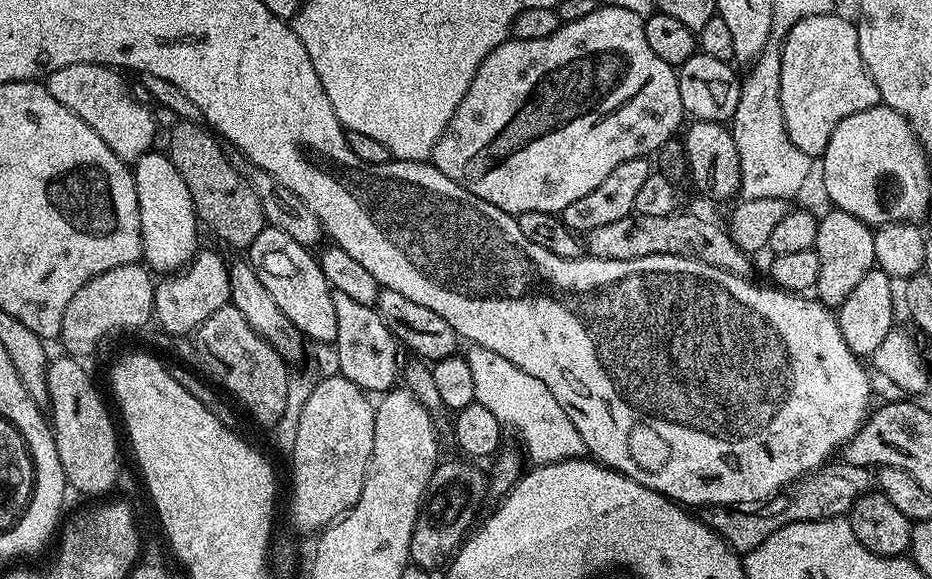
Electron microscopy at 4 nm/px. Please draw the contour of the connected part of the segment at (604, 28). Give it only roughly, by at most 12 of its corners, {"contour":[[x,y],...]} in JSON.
{"contour":[[609,3],[482,61],[430,162],[559,214],[686,120]]}

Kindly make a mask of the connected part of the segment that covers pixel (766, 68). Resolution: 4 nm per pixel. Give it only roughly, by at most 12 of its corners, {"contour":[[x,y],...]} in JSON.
{"contour":[[781,45],[743,77],[730,121],[745,200],[788,200],[814,166],[782,118]]}

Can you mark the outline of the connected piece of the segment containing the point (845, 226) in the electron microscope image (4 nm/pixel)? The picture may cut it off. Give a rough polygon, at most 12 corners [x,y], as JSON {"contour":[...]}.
{"contour":[[854,214],[819,217],[814,296],[839,306],[873,271],[873,229]]}

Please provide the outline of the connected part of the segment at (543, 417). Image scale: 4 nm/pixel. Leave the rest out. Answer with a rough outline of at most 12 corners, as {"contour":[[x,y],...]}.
{"contour":[[477,344],[475,403],[533,465],[578,460],[578,434],[546,382]]}

